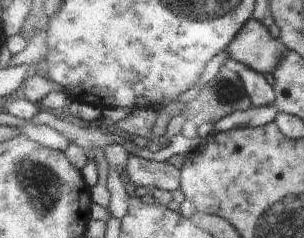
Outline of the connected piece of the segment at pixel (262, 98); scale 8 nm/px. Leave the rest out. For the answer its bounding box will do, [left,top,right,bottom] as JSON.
[224,58,275,106]

